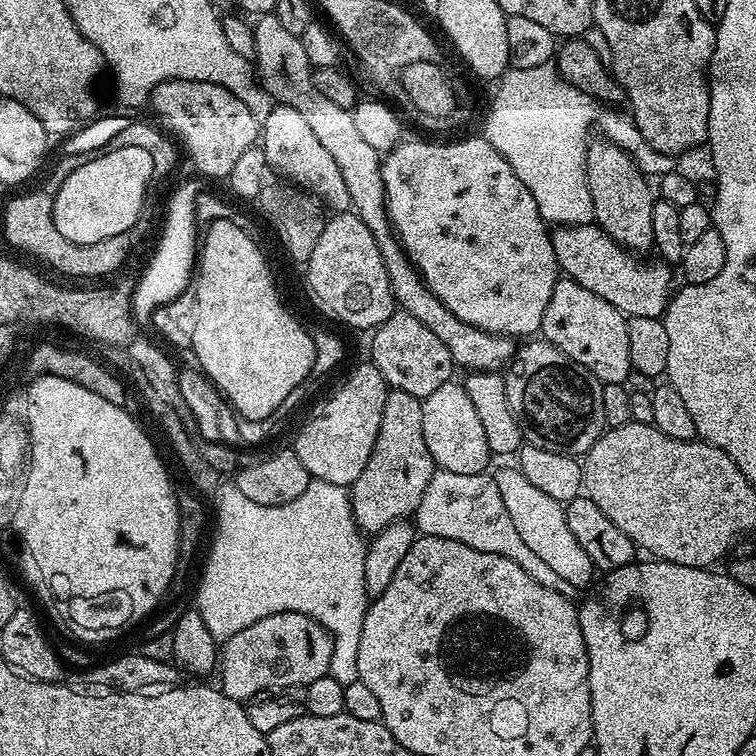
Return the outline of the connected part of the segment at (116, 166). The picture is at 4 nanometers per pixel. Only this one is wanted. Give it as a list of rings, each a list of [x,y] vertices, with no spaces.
[[[127,146],[109,153],[101,151],[93,160],[85,159],[70,175],[65,176],[62,186],[54,196],[52,217],[54,226],[58,226],[58,234],[62,234],[62,238],[70,238],[70,242],[93,244],[106,238],[114,238],[134,226],[143,208],[144,195],[153,170],[154,163],[150,153],[141,147]]]

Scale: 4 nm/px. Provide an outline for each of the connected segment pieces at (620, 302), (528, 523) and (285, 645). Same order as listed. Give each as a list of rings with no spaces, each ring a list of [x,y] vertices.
[[[572,222],[567,226],[553,227],[551,233],[559,271],[567,279],[578,282],[578,286],[586,286],[586,290],[610,302],[610,306],[626,318],[663,317],[668,311],[668,302],[674,295],[673,269],[669,265],[652,258],[641,259],[644,261],[639,264],[633,253],[614,242],[614,238],[595,222]]]
[[[506,466],[495,472],[493,480],[501,492],[502,502],[505,503],[510,519],[522,537],[522,542],[529,546],[546,566],[550,566],[550,570],[556,571],[557,575],[561,575],[577,590],[583,589],[596,569],[587,557],[586,550],[582,549],[577,538],[571,533],[561,501],[550,498],[548,494],[539,490],[516,466],[512,468]]]
[[[297,612],[270,614],[270,618],[258,618],[254,626],[246,626],[246,630],[238,630],[238,634],[223,641],[218,652],[218,677],[220,676],[221,684],[219,687],[227,699],[241,702],[247,702],[259,692],[265,692],[271,688],[295,684],[307,686],[310,682],[314,682],[314,678],[329,675],[331,667],[332,636],[321,624],[314,622],[314,618]]]

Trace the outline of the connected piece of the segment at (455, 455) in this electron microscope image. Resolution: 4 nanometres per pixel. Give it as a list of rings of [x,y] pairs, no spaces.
[[[449,382],[438,386],[434,394],[424,399],[422,434],[426,437],[426,450],[430,450],[432,463],[439,471],[450,474],[478,474],[487,469],[490,453],[486,446],[486,434],[463,383]]]

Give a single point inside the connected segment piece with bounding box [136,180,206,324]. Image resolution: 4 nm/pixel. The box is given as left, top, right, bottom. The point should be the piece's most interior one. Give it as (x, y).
(173, 267)

